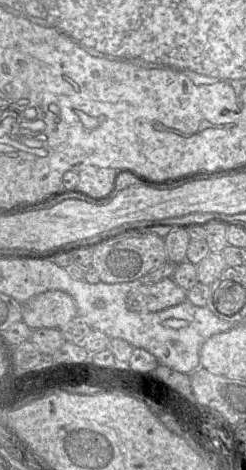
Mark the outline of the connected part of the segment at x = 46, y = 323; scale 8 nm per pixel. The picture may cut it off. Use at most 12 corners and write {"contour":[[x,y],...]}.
{"contour":[[51,290],[23,304],[32,330],[61,329],[77,316],[66,292]]}

